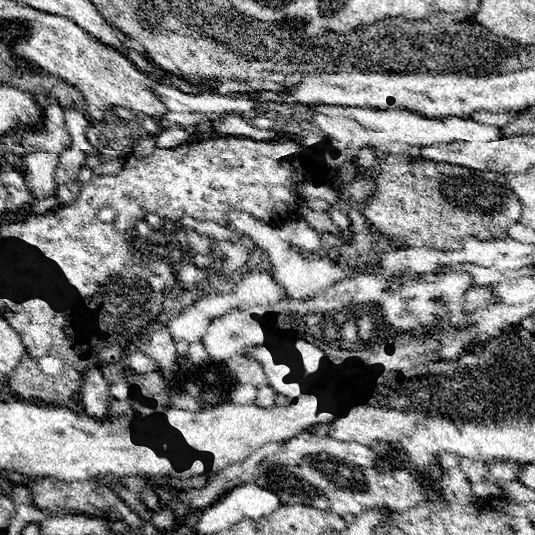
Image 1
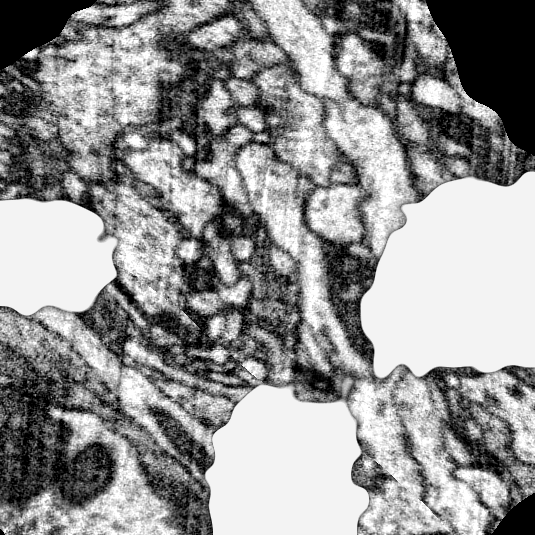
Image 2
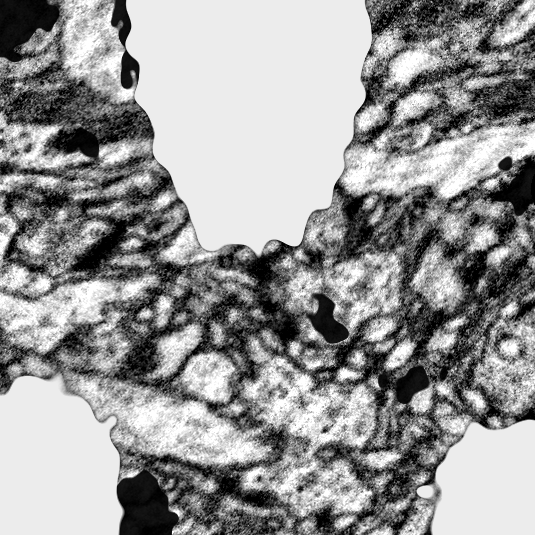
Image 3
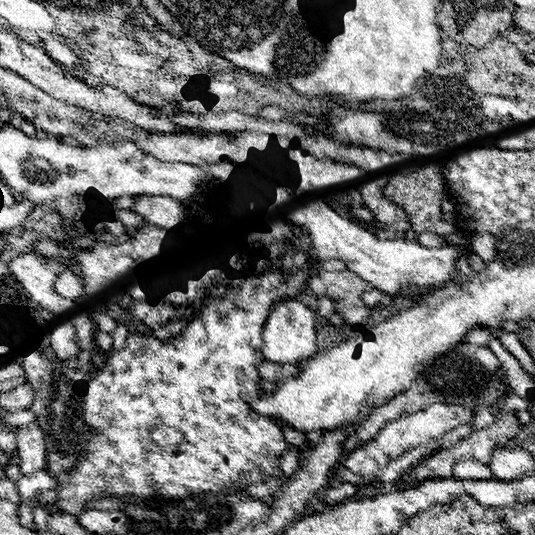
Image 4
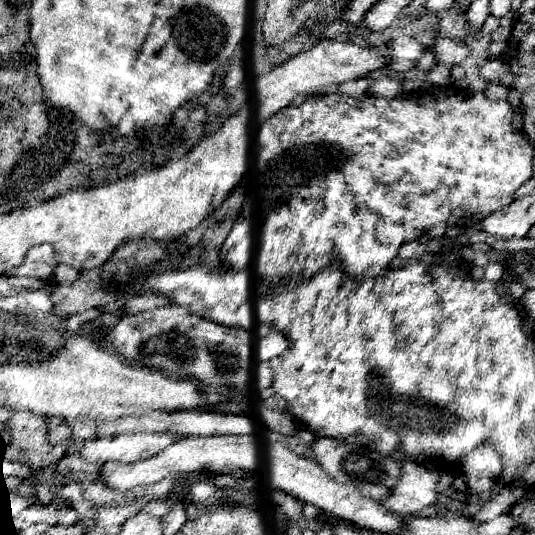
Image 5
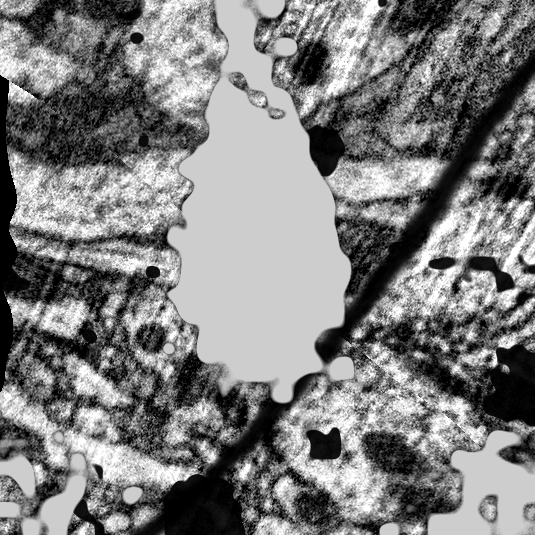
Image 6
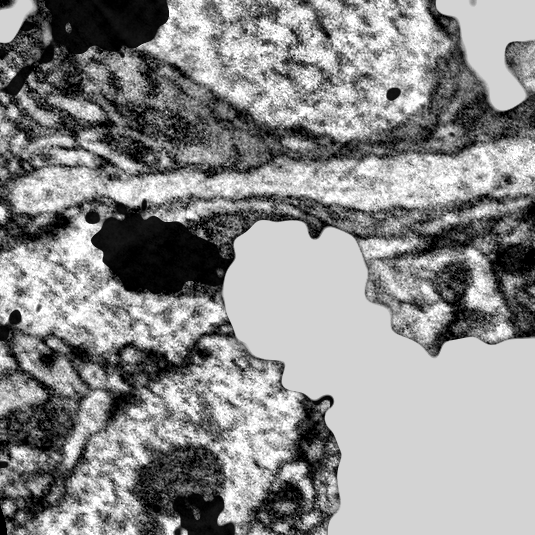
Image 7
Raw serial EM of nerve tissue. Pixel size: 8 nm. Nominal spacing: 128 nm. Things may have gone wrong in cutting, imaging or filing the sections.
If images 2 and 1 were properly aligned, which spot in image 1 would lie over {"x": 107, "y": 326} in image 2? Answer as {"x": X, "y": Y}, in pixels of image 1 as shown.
{"x": 245, "y": 115}

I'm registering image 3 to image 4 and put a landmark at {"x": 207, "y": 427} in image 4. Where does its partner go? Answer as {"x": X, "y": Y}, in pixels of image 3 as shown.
{"x": 283, "y": 458}

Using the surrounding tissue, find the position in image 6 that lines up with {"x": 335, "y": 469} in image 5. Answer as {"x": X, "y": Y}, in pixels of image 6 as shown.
{"x": 299, "y": 520}

